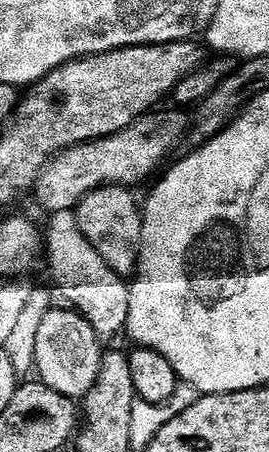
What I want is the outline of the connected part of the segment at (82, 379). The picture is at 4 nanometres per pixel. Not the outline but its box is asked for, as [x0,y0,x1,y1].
[32,308,104,399]

